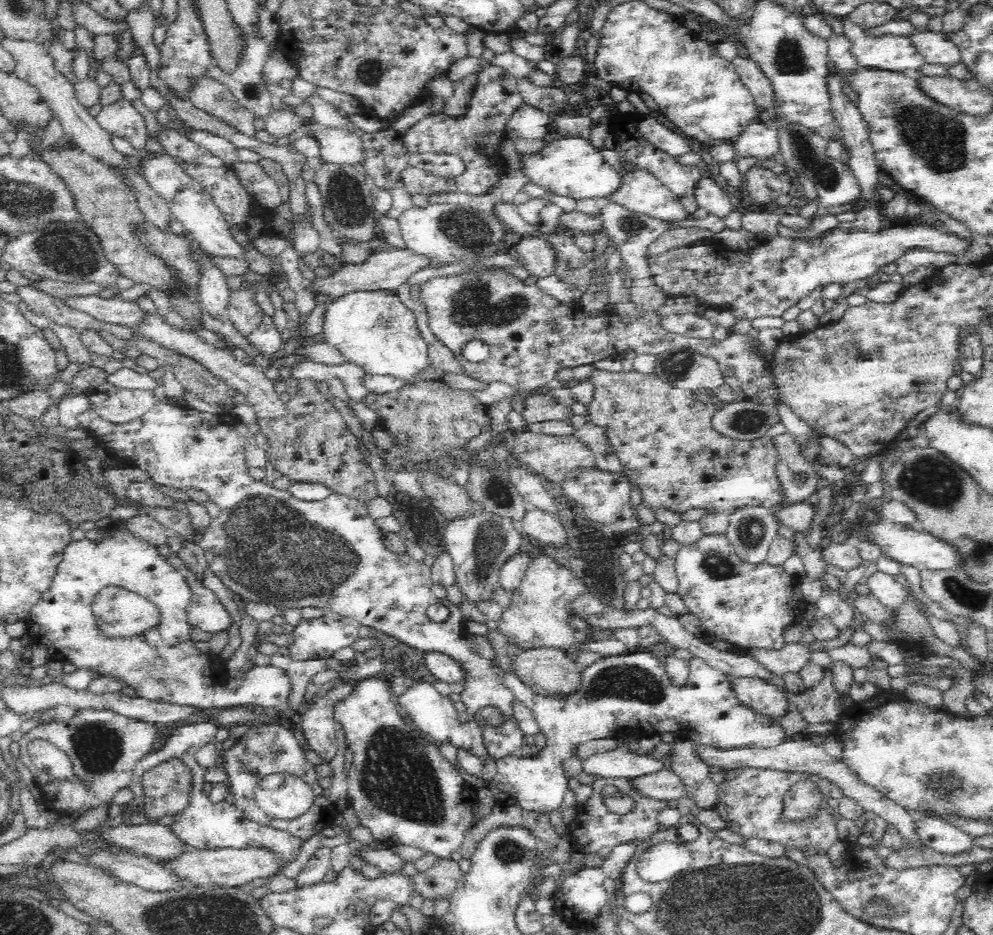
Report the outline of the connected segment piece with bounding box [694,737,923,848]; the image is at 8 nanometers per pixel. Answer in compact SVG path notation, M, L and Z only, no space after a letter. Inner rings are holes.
M806 737L793 738L782 742L780 746L766 749L740 748L738 750L720 750L711 749L697 743L694 745L696 745L696 749L700 753L698 757L702 757L702 761L710 766L721 766L721 768L728 771L734 768L748 767L759 768L760 770L779 770L780 772L819 774L841 788L844 796L855 800L864 811L872 811L884 818L887 823L894 823L899 828L905 841L909 842L912 847L923 847L922 843L916 838L916 833L914 833L915 822L922 817L921 814L906 810L903 806L896 804L892 799L886 798L886 795L882 794L878 789L872 788L872 786L868 786L865 782L862 782L862 779L857 774L850 772L846 763L830 756L826 753L823 746L812 743Z

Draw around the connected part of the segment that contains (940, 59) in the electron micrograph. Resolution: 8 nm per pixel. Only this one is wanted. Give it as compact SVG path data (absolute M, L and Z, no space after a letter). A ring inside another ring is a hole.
M912 32L907 39L918 54L923 56L924 62L929 65L950 66L962 62L958 46L956 46L945 34L926 32Z

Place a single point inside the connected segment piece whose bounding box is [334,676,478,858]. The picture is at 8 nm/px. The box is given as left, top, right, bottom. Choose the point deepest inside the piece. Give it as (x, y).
(403, 789)

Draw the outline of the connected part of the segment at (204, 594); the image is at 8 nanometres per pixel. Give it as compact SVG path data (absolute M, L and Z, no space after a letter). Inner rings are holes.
M170 553L167 561L186 577L192 587L192 598L186 608L187 619L191 626L196 626L210 634L227 632L233 625L233 618L217 594L204 586L203 579L186 566L178 553Z

